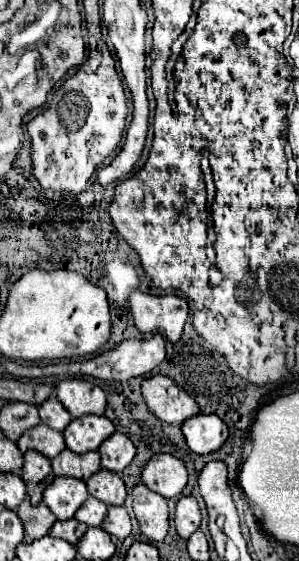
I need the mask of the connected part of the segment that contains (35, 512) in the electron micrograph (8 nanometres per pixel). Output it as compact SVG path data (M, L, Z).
M28 497L22 501L22 505L18 507L16 513L18 513L18 517L20 517L22 523L24 523L24 529L26 529L24 541L26 541L26 543L32 543L34 539L48 535L50 527L52 527L54 521L56 521L56 517L52 515L52 511L50 511L44 503L30 505L30 499L28 499Z

